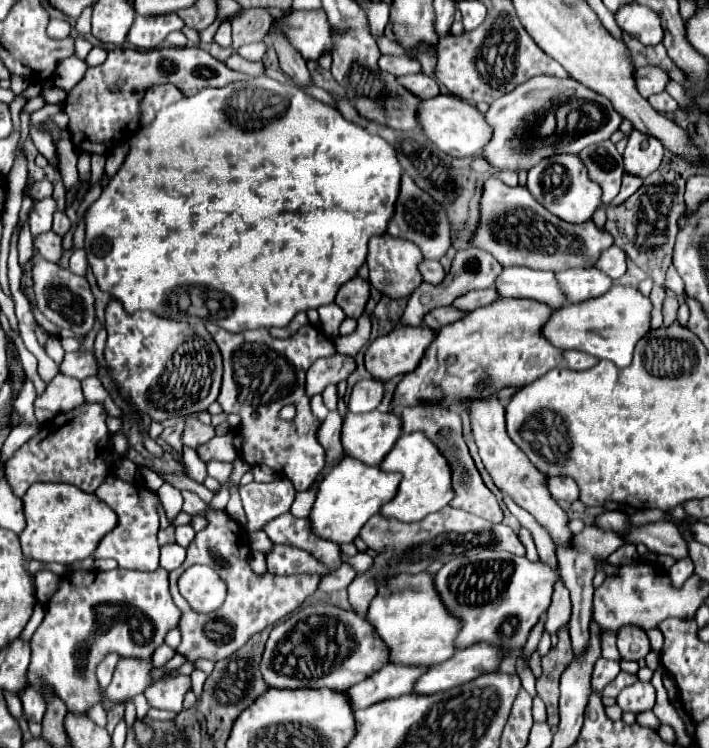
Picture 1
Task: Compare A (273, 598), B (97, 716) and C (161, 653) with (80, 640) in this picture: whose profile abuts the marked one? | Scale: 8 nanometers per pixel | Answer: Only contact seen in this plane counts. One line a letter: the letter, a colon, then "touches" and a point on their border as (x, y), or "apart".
A: touches (173, 600)
B: touches (91, 705)
C: touches (156, 648)

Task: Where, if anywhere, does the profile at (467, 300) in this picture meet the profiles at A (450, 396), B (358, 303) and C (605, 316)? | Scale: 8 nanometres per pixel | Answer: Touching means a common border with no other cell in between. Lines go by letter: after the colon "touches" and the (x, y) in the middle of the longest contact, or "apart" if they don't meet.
A: touches (483, 306)
B: apart
C: apart

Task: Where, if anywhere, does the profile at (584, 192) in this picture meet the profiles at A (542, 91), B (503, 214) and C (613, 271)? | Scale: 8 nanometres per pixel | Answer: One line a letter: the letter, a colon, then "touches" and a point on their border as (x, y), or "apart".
A: touches (550, 155)
B: touches (552, 212)
C: apart

